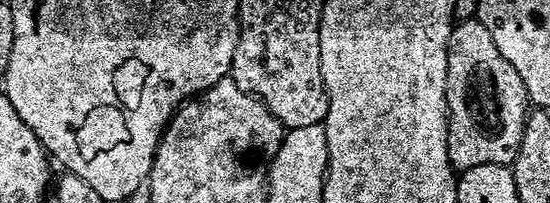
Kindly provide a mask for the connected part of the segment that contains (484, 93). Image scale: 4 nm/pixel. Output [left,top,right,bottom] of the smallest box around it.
[446,17,532,172]

